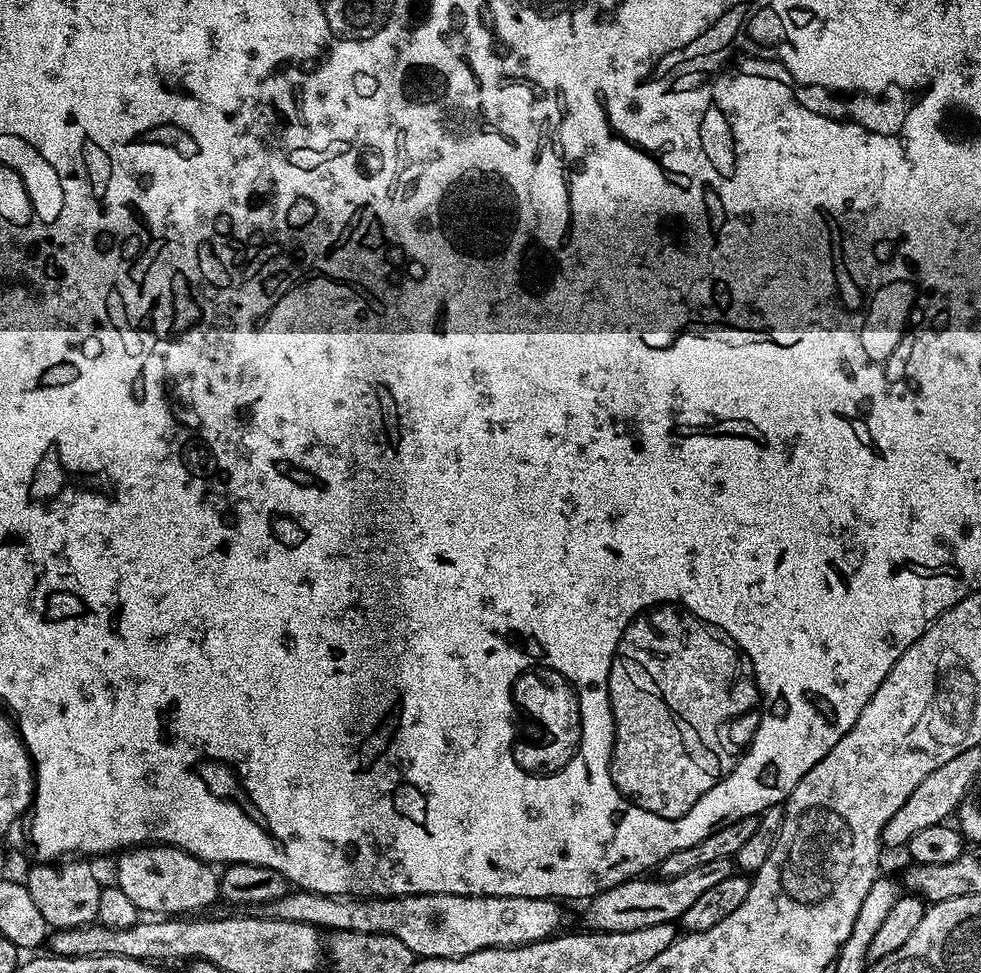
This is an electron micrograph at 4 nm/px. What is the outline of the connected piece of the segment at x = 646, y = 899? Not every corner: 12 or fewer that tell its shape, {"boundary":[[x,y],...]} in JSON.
{"boundary":[[731,859],[676,878],[627,880],[587,901],[598,932],[679,921]]}

